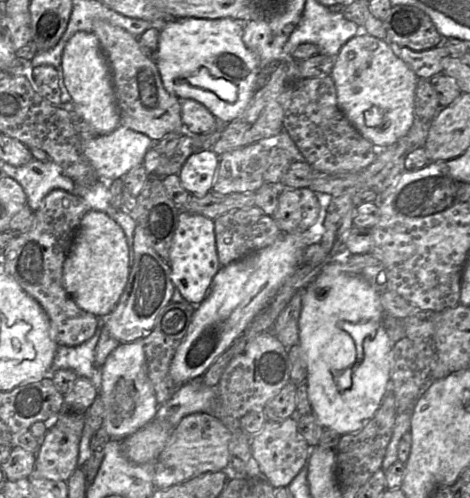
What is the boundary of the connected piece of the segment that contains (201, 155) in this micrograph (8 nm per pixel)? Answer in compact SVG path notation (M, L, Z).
M199 150L190 155L178 173L182 187L192 195L205 196L212 190L219 161L213 150Z

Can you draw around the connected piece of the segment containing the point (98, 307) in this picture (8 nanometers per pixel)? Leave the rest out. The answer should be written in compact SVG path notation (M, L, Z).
M90 209L81 219L66 256L62 284L82 310L108 316L117 305L130 274L127 239L123 229L106 213Z

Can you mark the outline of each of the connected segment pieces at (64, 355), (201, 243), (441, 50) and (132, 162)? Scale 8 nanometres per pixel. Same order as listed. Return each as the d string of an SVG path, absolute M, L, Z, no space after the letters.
M99 318L94 335L84 343L74 347L58 345L52 363L52 371L71 369L79 377L91 380L98 391L100 391L100 368L95 364L95 348L103 326L104 318Z
M182 210L170 248L169 264L172 282L184 299L191 304L200 304L221 268L216 248L214 219Z
M390 43L390 47L418 78L427 80L443 72L442 60L449 56L448 51L441 45L423 51L414 51L396 43Z
M121 124L103 135L82 140L82 150L99 179L111 182L122 178L133 168L143 164L146 152L154 141L147 135Z

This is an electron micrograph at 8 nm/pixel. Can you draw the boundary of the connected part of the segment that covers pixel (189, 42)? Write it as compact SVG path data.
M170 18L163 23L158 41L157 67L165 89L179 99L194 99L224 123L242 114L256 89L264 86L271 67L260 66L257 56L244 44L243 28L235 19Z

